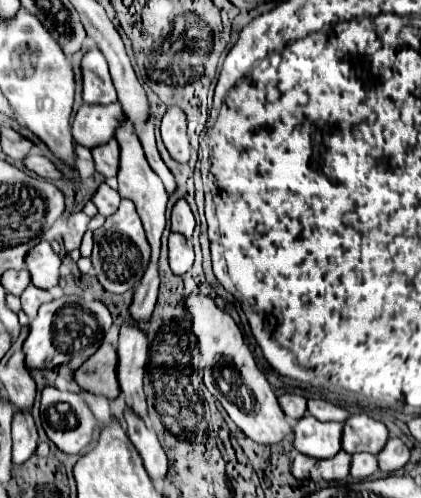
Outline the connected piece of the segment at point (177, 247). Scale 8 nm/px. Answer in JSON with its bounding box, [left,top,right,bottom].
[169,234,195,276]

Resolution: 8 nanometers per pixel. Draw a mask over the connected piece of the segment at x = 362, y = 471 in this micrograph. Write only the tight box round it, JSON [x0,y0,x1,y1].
[351,454,379,480]

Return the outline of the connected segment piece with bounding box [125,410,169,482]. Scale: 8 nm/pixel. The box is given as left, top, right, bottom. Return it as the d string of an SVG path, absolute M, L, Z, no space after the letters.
M127 410L125 418L127 418L127 426L129 426L127 428L129 440L137 448L137 452L141 454L147 474L155 482L165 480L167 470L169 470L169 460L167 460L165 450L161 448L155 432L149 430L147 426L143 426L143 422L139 422L139 418L135 418L135 414L131 414L131 410Z

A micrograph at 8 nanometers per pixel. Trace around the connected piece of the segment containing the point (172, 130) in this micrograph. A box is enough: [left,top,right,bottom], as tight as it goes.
[161,106,191,164]

